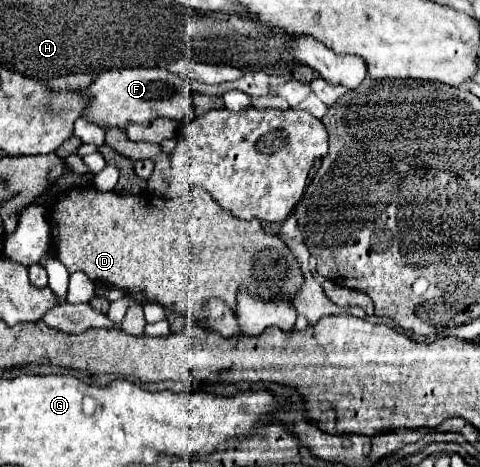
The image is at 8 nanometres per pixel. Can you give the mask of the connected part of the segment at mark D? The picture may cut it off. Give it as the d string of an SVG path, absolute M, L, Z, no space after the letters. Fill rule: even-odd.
M95 188L69 190L51 206L51 252L69 274L85 272L93 282L109 282L125 294L143 294L145 302L161 304L185 318L205 318L203 306L217 298L233 312L237 310L239 290L249 290L265 300L293 300L303 284L303 272L295 254L279 236L269 236L257 218L239 220L225 212L203 188L193 188L179 198L135 196L117 192L97 192Z

